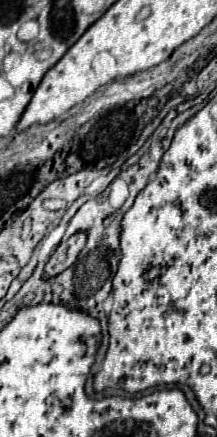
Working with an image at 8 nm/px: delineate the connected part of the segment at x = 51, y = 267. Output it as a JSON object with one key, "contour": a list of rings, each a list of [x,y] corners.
{"contour":[[[77,232],[75,236],[71,236],[63,244],[59,244],[59,248],[55,250],[55,254],[49,258],[49,262],[45,266],[43,278],[45,280],[55,278],[57,274],[61,274],[69,266],[73,266],[75,260],[77,260],[77,256],[79,256],[79,252],[83,250],[83,246],[85,246],[85,234],[83,232]]]}

